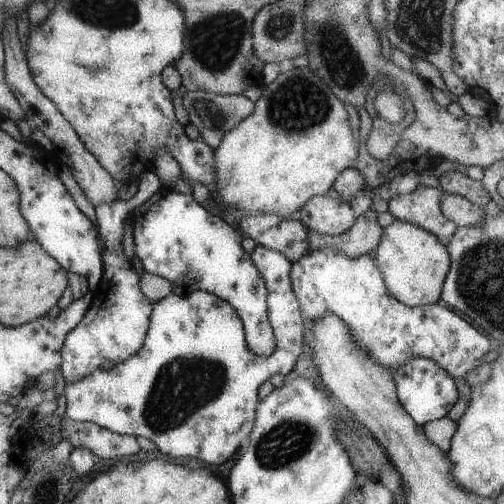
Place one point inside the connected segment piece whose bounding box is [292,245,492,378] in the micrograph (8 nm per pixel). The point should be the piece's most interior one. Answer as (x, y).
(327, 280)

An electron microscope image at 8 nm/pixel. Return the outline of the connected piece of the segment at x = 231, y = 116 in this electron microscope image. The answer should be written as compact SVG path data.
M188 91L183 107L190 124L196 126L208 146L218 149L224 134L254 112L255 103L243 94L218 95L206 91Z

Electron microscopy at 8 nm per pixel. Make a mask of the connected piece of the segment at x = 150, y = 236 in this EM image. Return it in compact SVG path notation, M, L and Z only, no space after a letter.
M162 186L146 202L138 204L131 211L129 219L133 225L135 256L141 260L142 268L146 272L166 277L173 286L174 294L187 295L200 289L226 299L226 302L237 310L245 325L249 349L263 357L270 356L274 352L277 341L269 318L268 288L265 278L255 265L252 254L246 254L244 262L242 236L236 228L232 228L231 221L224 222L218 216L214 216L214 210L201 206L192 194L178 194L166 186Z

